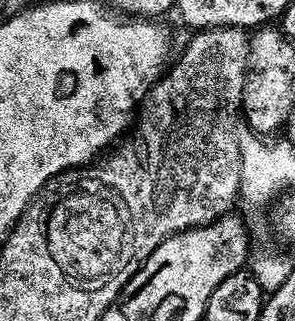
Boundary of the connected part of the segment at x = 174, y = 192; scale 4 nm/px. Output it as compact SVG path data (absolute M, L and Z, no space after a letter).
M207 28L195 31L192 36L182 54L183 62L190 64L190 72L183 76L177 76L173 70L165 73L164 78L151 89L132 131L101 161L102 169L98 172L99 178L108 187L114 188L119 201L136 201L136 214L128 217L129 223L138 232L152 230L155 241L219 219L231 209L230 203L239 195L238 118L240 122L250 36L241 28Z

